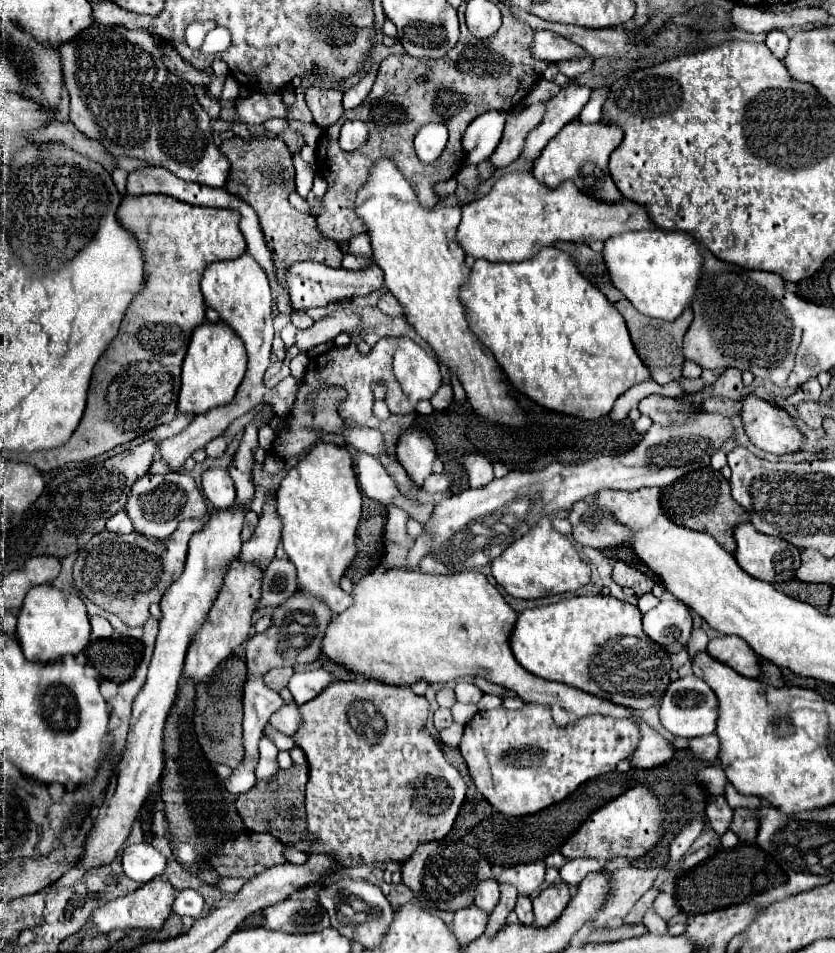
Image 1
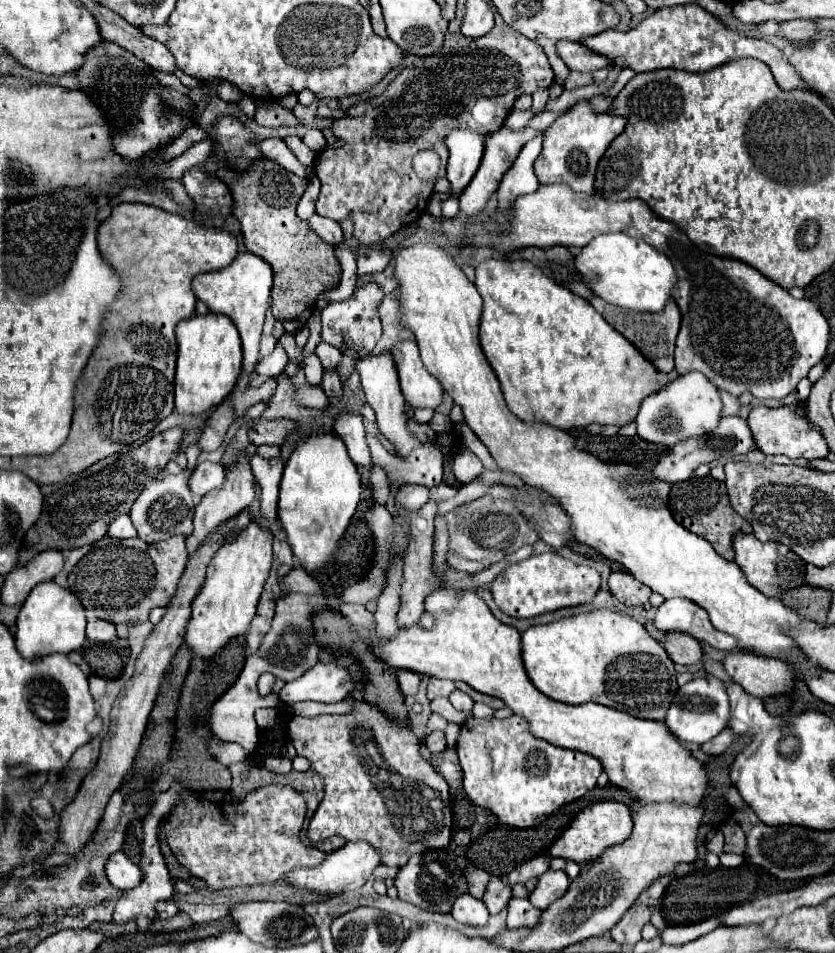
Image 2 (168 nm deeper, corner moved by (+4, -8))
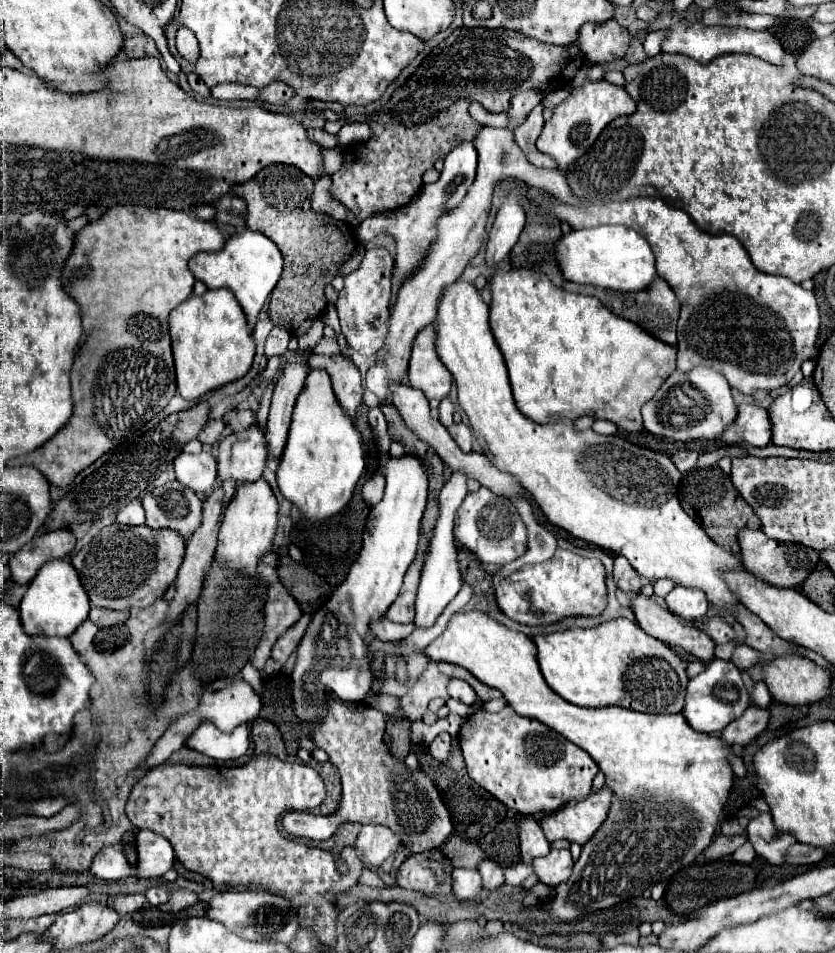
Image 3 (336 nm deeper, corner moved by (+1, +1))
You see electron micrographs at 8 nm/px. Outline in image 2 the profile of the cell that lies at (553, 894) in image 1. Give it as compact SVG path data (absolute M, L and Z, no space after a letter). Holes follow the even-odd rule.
M547 870L539 882L537 882L537 888L531 892L529 896L529 902L537 908L537 910L547 910L547 906L551 906L551 902L559 900L569 888L569 878L565 872L553 872L553 870Z

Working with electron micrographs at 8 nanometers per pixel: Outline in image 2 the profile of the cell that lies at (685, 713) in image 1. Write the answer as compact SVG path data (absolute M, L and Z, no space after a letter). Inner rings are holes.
M705 676L691 680L677 690L675 700L671 702L663 722L677 740L705 744L725 728L727 720L729 720L729 698L725 694L723 682L719 682L715 676Z

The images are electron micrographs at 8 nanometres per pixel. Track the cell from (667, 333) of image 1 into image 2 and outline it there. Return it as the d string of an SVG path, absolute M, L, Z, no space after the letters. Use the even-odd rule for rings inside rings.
M595 296L589 300L593 304L595 310L599 310L599 314L617 330L621 332L659 372L669 374L673 370L673 348L675 348L675 338L679 332L679 324L681 324L681 312L677 308L677 304L671 300L667 302L665 310L661 314L639 314L639 312L631 312L631 310L623 310L619 306L611 306L609 302L603 302L603 298Z

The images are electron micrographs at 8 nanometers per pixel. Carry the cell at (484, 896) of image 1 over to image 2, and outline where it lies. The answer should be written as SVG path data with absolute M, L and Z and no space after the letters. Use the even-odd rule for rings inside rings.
M469 866L469 870L467 870L467 882L469 882L469 894L473 894L475 898L483 900L483 894L485 894L487 882L489 882L489 874L485 870Z

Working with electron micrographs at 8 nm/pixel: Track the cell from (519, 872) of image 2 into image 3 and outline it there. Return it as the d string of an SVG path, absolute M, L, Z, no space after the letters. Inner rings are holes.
M520 815L516 819L518 835L520 835L520 851L524 861L532 861L536 857L544 857L550 851L550 843L546 841L540 823L532 815Z

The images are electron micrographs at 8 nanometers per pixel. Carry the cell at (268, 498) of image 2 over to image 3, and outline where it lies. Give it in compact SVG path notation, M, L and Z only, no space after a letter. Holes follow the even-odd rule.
M310 351L296 353L288 363L284 365L282 375L276 381L276 389L272 395L272 405L270 405L270 415L268 415L268 427L266 427L266 439L268 439L268 451L276 459L280 459L286 437L288 437L288 427L292 421L292 409L296 405L298 393L304 387L304 379L308 375L308 365L306 357Z

